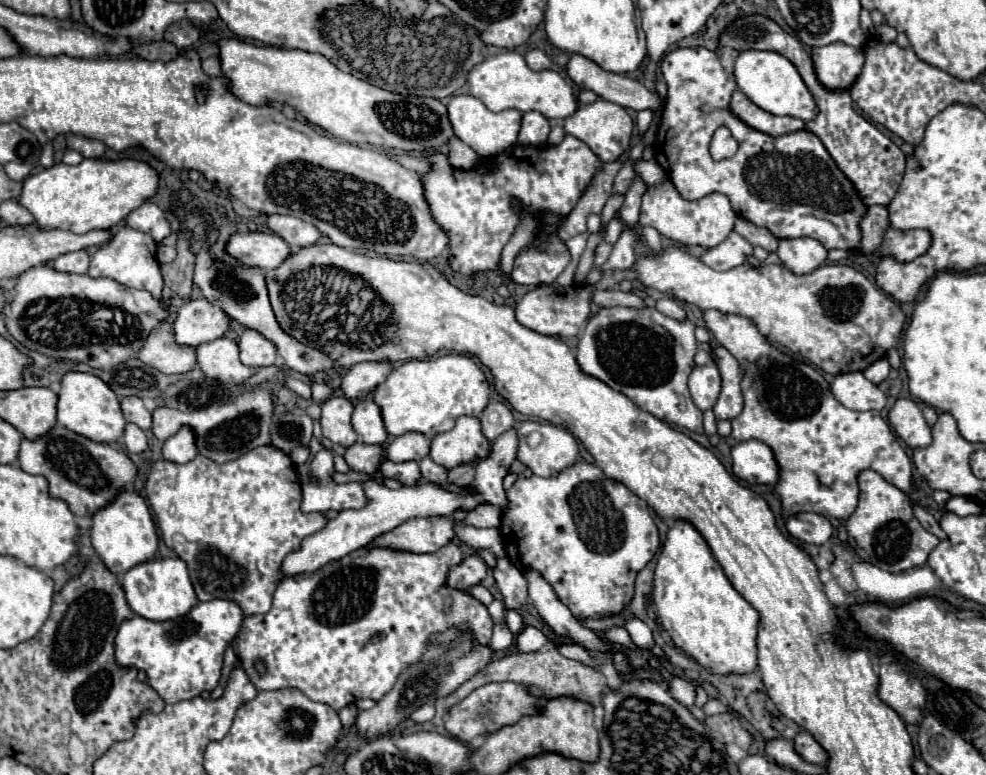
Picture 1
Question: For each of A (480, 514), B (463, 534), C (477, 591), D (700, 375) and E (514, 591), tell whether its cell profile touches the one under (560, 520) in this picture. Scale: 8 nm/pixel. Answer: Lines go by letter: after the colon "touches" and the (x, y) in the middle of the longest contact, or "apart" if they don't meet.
A: touches (500, 518)
B: touches (502, 542)
C: apart
D: apart
E: touches (515, 565)

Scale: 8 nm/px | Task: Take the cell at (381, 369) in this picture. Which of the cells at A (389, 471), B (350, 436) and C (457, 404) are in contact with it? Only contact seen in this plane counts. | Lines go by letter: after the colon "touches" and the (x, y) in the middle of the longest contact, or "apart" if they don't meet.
A: apart
B: touches (348, 398)
C: touches (382, 381)

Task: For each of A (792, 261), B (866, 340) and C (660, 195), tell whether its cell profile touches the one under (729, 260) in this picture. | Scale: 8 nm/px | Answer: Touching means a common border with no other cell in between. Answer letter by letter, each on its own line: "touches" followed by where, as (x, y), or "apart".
A: apart
B: touches (720, 270)
C: touches (721, 242)

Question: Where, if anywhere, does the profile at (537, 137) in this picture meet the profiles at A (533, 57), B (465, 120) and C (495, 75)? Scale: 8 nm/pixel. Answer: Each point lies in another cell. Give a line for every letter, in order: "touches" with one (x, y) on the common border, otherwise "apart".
A: apart
B: touches (519, 128)
C: touches (540, 113)

